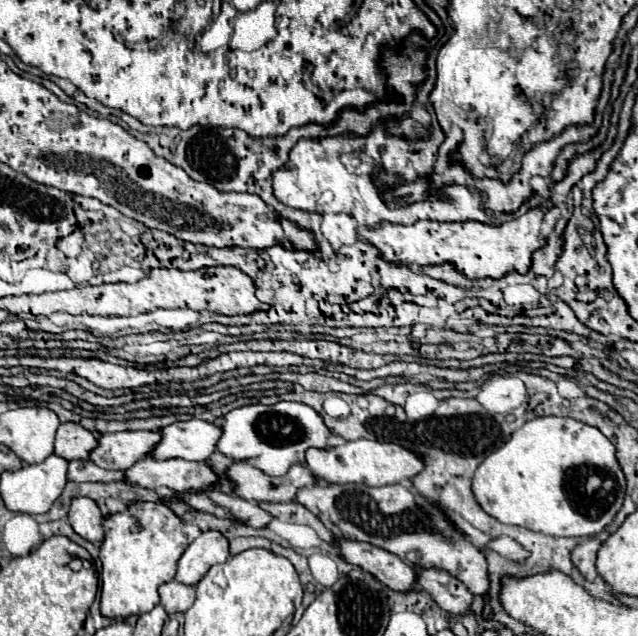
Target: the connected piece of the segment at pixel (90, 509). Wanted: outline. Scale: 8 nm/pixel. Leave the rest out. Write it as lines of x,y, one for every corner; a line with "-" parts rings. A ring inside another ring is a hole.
86,496
74,498
70,504
68,520
70,520
72,528
76,530
76,534
90,540
92,544
100,544
104,540
104,528
102,528
104,516
102,516
98,504
94,504
94,500
90,500

